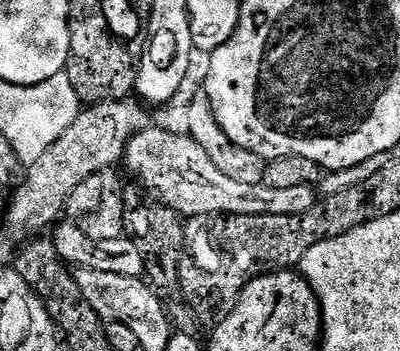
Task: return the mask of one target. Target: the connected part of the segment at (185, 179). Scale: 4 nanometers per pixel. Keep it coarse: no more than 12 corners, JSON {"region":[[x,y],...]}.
{"region":[[146,127],[123,166],[185,219],[299,215],[314,186],[235,183],[184,132]]}

